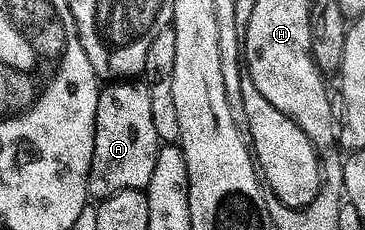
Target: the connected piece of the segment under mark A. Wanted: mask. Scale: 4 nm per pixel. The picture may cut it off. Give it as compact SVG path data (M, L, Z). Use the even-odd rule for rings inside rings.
M122 81L107 89L105 86L98 94L96 147L90 168L91 198L105 199L120 195L120 191L149 190L152 175L156 175L158 152L163 148L164 142L158 138L152 115L149 84L137 85L134 81Z

